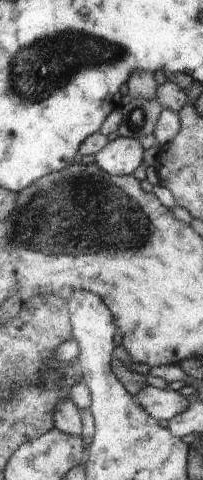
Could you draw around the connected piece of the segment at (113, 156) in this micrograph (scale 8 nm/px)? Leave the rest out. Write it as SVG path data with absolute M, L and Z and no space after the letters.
M119 136L95 154L95 162L109 175L129 175L142 164L142 152L138 139Z

